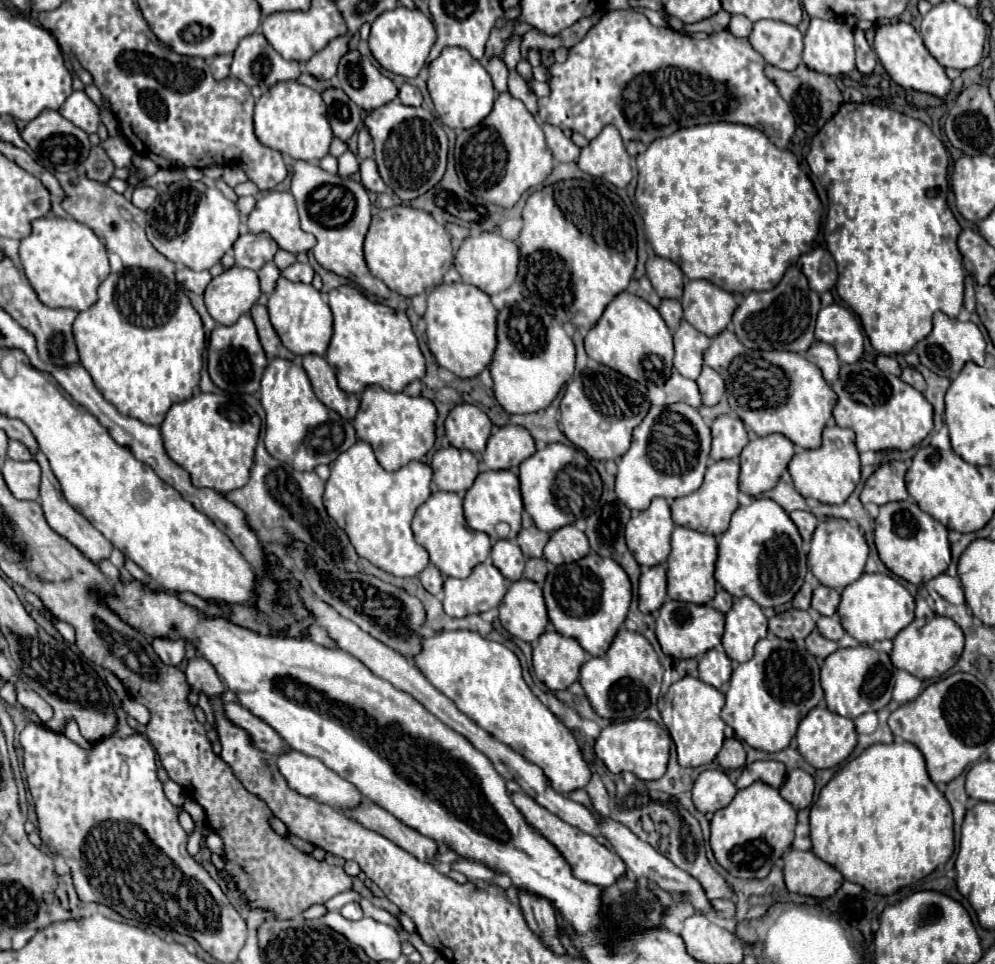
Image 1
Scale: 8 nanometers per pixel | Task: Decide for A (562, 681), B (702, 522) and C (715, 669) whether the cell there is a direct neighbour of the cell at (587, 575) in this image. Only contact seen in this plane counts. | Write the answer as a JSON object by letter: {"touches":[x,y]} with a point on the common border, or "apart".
{"A":{"touches":[575,640]},"B":"apart","C":"apart"}

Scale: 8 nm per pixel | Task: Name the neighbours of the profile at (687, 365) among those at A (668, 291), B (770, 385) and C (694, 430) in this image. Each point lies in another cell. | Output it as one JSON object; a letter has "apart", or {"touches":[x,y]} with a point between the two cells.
{"A":"apart","B":"apart","C":"apart"}

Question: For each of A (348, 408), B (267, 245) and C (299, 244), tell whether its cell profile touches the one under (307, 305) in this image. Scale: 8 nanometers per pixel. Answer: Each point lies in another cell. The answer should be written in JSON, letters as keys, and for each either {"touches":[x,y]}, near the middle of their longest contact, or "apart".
{"A":{"touches":[312,354]},"B":"apart","C":"apart"}

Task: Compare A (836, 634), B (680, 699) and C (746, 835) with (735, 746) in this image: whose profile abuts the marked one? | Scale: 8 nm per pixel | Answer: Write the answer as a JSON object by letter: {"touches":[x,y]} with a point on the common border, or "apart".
{"A":"apart","B":{"touches":[721,748]},"C":"apart"}

